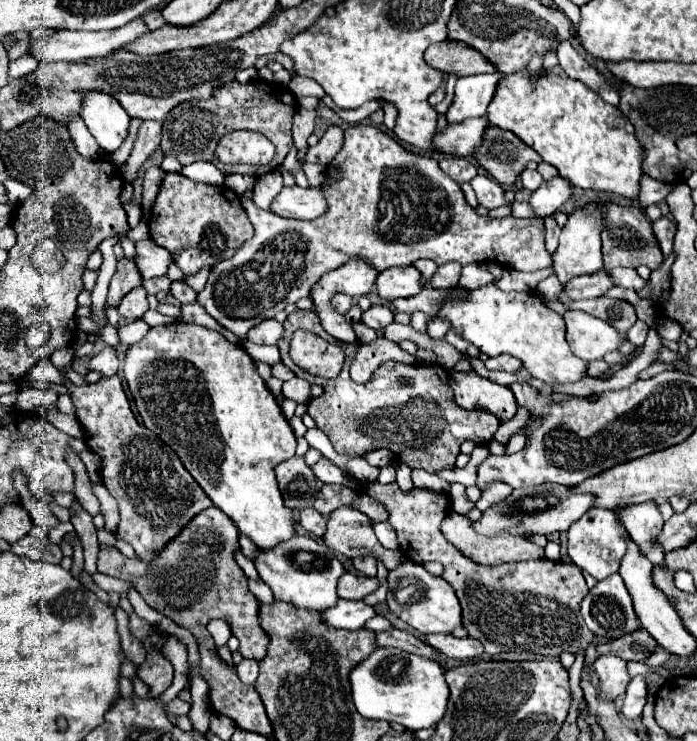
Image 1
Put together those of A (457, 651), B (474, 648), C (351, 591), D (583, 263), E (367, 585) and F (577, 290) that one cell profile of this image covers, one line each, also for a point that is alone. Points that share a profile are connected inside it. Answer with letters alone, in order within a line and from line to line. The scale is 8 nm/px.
A B
C E
D
F

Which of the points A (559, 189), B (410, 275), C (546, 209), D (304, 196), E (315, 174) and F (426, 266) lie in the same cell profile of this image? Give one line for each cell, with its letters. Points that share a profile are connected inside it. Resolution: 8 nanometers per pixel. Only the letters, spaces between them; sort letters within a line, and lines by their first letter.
A C
B
D
E
F

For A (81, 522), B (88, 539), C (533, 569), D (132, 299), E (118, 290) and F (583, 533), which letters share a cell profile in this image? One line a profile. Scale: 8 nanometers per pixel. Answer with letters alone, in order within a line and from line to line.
A B
C
D
E
F

